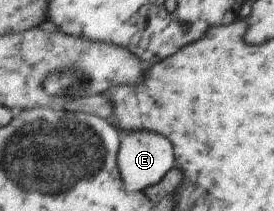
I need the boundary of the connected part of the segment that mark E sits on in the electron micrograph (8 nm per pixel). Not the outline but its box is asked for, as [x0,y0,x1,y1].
[116,131,175,192]

